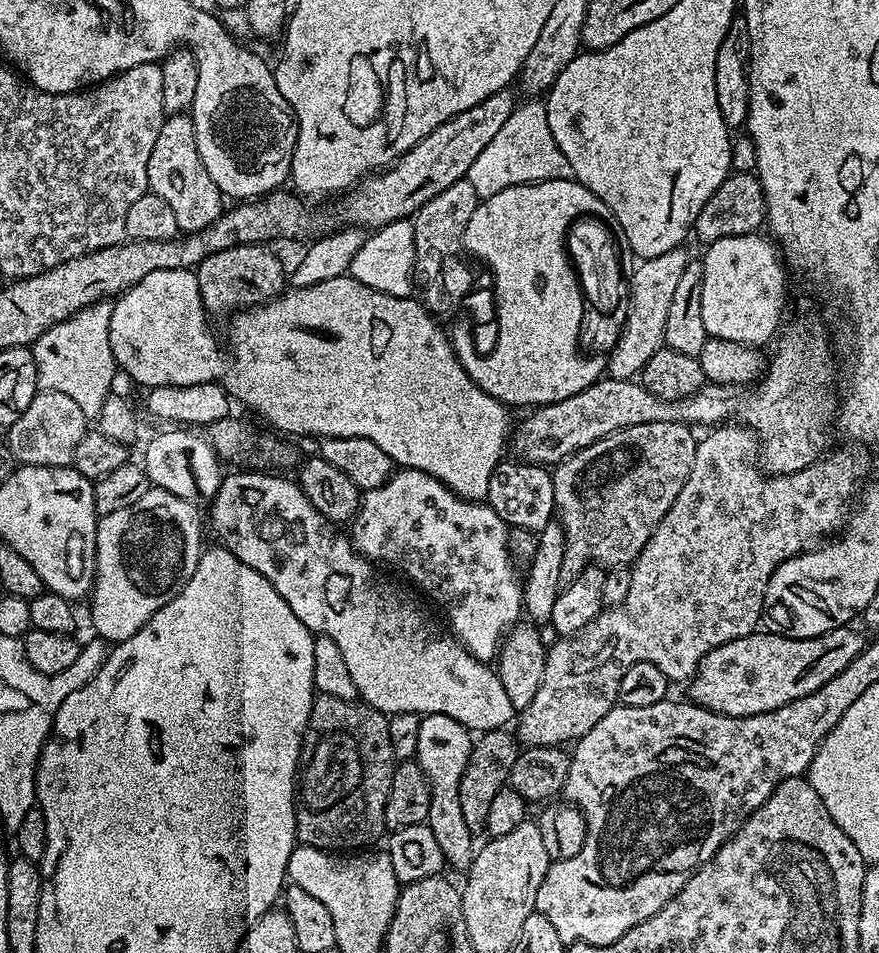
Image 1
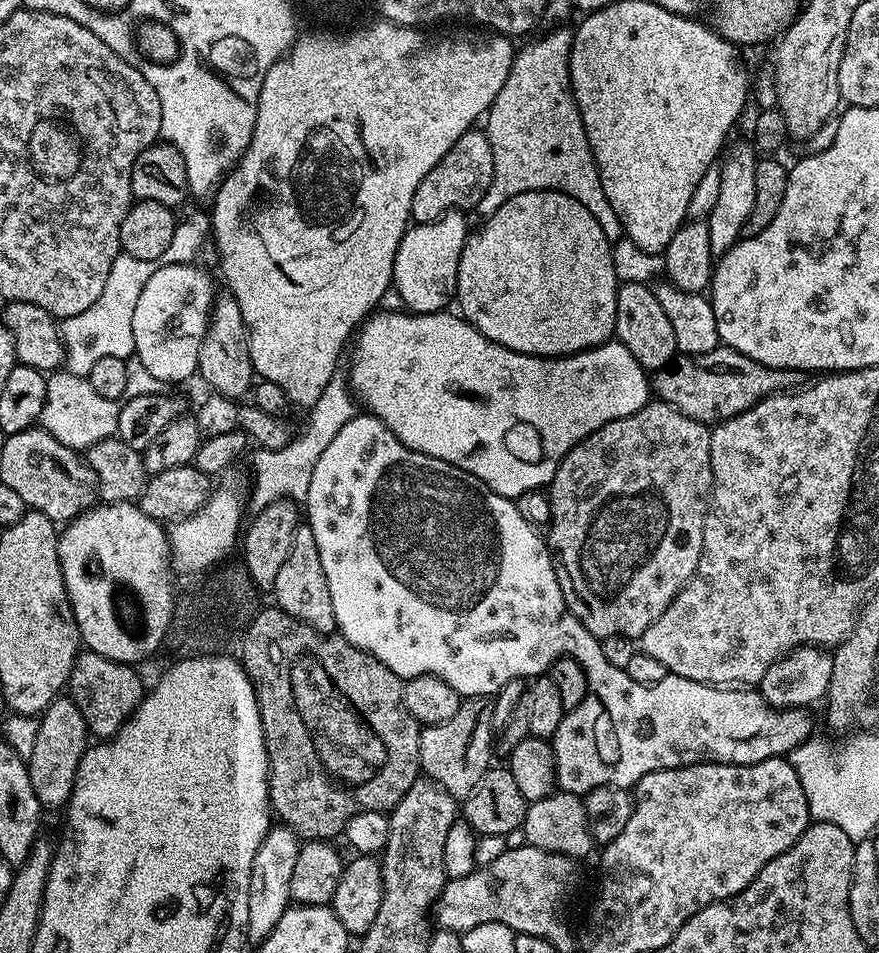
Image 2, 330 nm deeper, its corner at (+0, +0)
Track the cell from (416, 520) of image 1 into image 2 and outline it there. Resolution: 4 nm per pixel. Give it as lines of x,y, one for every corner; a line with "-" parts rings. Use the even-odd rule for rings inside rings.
358,414
346,422
338,434
334,434
330,446
322,450
322,458
318,458
314,465
314,474
310,474
306,507
306,523
310,530
314,530
314,542
318,542
318,558
326,574
326,586
330,586
330,602
334,602
334,618
339,635
363,652
378,658
382,666
389,668
401,680
413,680
415,676
437,676
461,698
492,698
508,680
545,675
552,663
564,656
580,663
586,674
588,697
565,715
556,733
550,737
556,765
556,783
561,792
587,794
595,788
631,789
646,774
691,764
757,764
775,756
784,758
813,735
811,711
807,707
772,708
764,701
763,695
751,687
703,684
671,674
654,686
642,686
625,674
622,668
610,666
602,654
597,636
590,634
590,630
578,622
576,615
568,611
545,537
530,522
526,522
522,514
518,514
515,503
509,497
494,494
494,490
474,478
474,474
458,466
450,466
450,462
442,462
438,458
410,450
377,416

